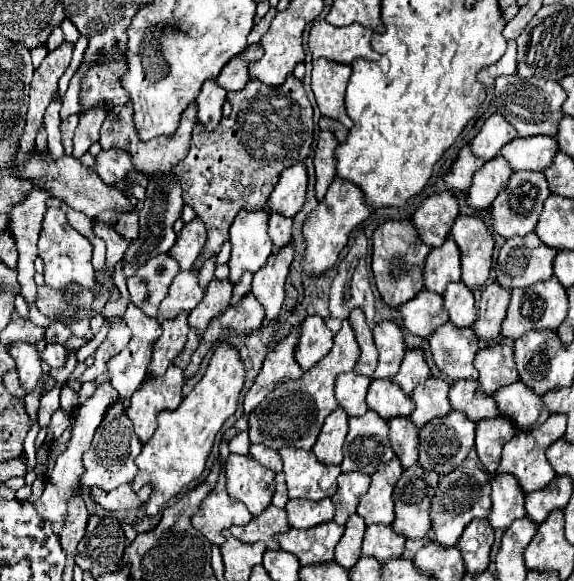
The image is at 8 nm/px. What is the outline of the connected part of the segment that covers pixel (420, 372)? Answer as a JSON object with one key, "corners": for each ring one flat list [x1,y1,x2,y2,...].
{"corners":[[412,349,412,351,406,351,404,359,402,359,402,365,400,365,400,371,394,375,394,383,406,393,410,395,412,389,420,383,424,383,426,379,430,377,430,369,422,357,422,351,418,349]]}

